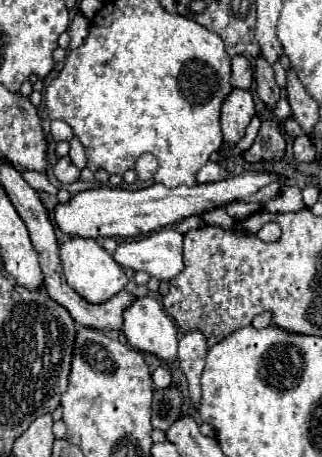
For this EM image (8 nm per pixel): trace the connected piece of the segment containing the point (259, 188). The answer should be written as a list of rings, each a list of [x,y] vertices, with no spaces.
[[[246,173],[236,175],[218,183],[204,183],[186,187],[180,185],[176,189],[154,183],[144,189],[126,191],[120,187],[98,187],[80,191],[70,197],[68,203],[58,203],[54,207],[54,221],[62,233],[78,235],[78,237],[140,237],[148,235],[156,229],[174,225],[190,215],[200,215],[214,207],[224,207],[230,201],[270,201],[278,195],[280,183],[272,173]]]

